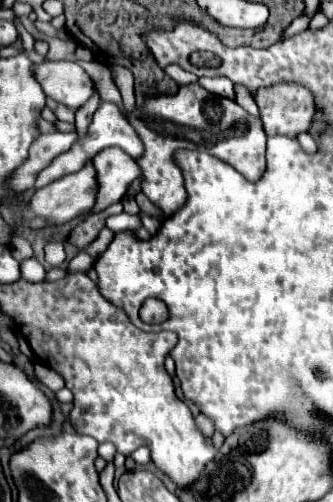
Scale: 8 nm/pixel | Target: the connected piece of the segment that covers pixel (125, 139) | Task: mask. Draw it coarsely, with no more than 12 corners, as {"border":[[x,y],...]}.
{"border":[[101,102],[87,136],[37,174],[35,188],[81,170],[99,150],[143,156],[143,142],[115,104]]}

